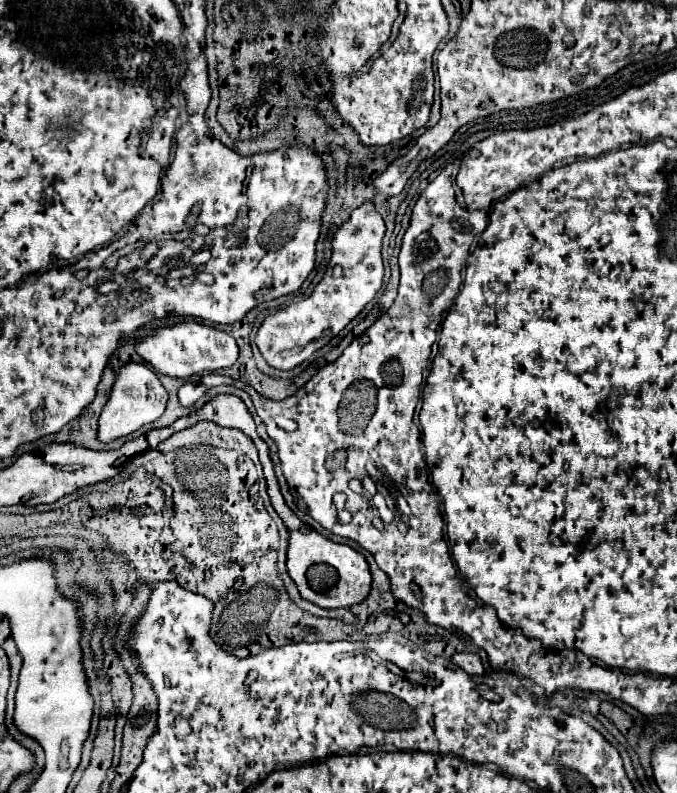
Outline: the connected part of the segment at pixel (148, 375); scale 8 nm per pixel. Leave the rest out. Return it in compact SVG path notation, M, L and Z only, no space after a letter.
M126 363L118 369L116 373L116 381L112 385L112 393L108 403L102 409L100 421L98 421L98 437L100 441L112 441L116 437L126 437L130 433L134 433L136 429L140 429L146 423L154 423L166 407L168 395L166 399L159 397L159 381L156 373L152 369L148 369L142 363Z

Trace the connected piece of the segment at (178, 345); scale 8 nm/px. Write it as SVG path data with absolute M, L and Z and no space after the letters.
M196 321L158 327L152 333L138 339L134 347L136 347L136 353L144 361L148 361L158 373L164 373L170 377L190 377L204 371L226 369L226 367L232 367L238 359L238 345L232 335Z

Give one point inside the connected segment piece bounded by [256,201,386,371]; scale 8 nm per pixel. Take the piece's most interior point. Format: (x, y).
(285, 339)

